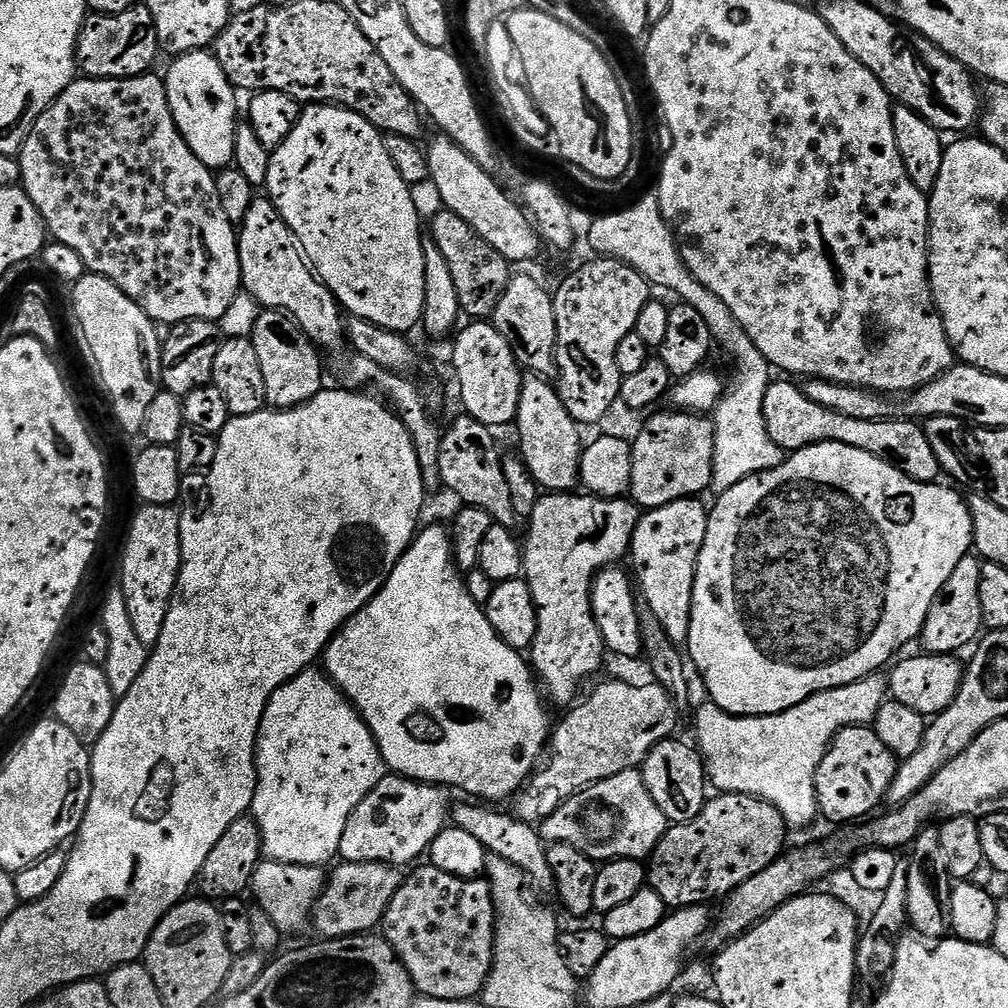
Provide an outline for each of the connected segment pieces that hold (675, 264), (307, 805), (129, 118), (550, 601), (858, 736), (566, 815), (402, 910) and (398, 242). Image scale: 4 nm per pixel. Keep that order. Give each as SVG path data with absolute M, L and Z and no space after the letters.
M659 195L644 196L637 204L632 204L629 208L622 209L621 212L612 212L609 216L598 217L588 228L588 244L596 251L593 253L597 257L620 260L626 266L638 270L638 274L642 274L648 279L649 285L656 287L657 284L660 288L669 288L676 295L677 301L694 306L694 310L698 310L698 314L702 314L706 326L710 326L713 341L719 347L721 344L732 355L732 364L736 367L736 381L730 384L730 387L721 396L720 403L714 409L716 433L714 434L714 466L712 467L711 491L716 494L725 492L730 490L730 486L738 486L738 482L742 482L754 474L774 470L779 464L784 463L786 459L785 449L779 448L776 441L770 438L770 434L766 434L766 418L762 414L762 402L766 398L766 390L770 383L768 359L764 357L762 350L758 350L758 346L754 346L754 342L750 342L750 334L746 334L746 330L742 330L738 318L734 318L734 314L730 314L726 302L722 302L722 298L718 298L718 294L706 290L706 286L702 286L702 282L698 282L698 278L694 278L694 274L690 274L690 270L680 253L680 245L676 243L676 236L664 220L664 215L660 209Z
M315 667L299 672L293 680L286 682L278 690L274 690L274 694L262 714L262 722L256 739L256 793L252 799L250 815L256 821L258 830L262 834L264 856L269 860L277 860L283 864L314 866L315 868L328 866L332 859L335 861L339 857L342 846L342 830L346 830L346 822L350 818L350 814L354 814L358 802L362 802L362 798L366 798L366 794L370 794L370 790L374 790L374 786L378 786L378 782L382 782L385 775L386 765L378 750L378 742L374 738L370 726L366 726L366 722L360 716L359 710L345 698L343 692L336 687L336 683L328 677L327 672L317 670Z
M152 75L131 76L121 80L73 79L68 89L36 119L26 142L20 147L18 159L22 166L22 187L43 218L47 235L55 243L70 246L70 250L74 250L78 258L82 258L85 269L91 275L114 282L114 286L118 286L118 290L122 290L122 294L133 300L157 325L171 326L187 320L219 322L226 314L226 310L230 309L230 304L234 302L236 296L242 292L238 232L230 222L230 218L226 218L222 202L218 202L213 169L198 162L194 150L186 146L174 122L164 81L159 75L157 77Z
M591 494L576 495L541 495L534 506L532 516L526 521L528 540L526 536L522 544L524 550L522 576L530 586L530 594L534 598L538 614L538 634L530 649L530 667L542 685L547 699L553 705L554 703L571 705L581 695L580 683L590 679L599 670L604 656L606 657L604 639L592 613L592 583L599 572L619 565L620 559L623 556L625 559L629 555L632 535L642 515L641 509L628 498L617 502Z
M871 727L844 728L832 739L828 752L818 766L816 797L820 807L819 815L832 820L836 826L842 826L847 820L860 820L868 815L871 817L877 811L875 808L880 803L882 805L885 803L890 786L894 782L897 767L897 756L885 746L882 738L878 738L878 734Z
M631 768L622 770L622 774L614 774L614 778L606 778L602 782L594 782L589 788L575 792L568 800L563 800L550 814L550 818L541 820L538 825L540 839L548 844L566 844L574 846L574 850L582 850L590 859L597 862L609 860L647 861L658 846L658 842L670 827L670 821L662 810L658 810L658 802L650 798L650 790L646 790L643 771Z
M425 866L425 868L420 869L419 868L420 867L417 867L415 870L412 870L417 870L417 872L412 872L409 874L409 876L407 873L407 875L405 875L403 879L401 879L400 888L394 894L394 898L390 898L390 906L386 910L386 914L384 915L384 919L382 921L382 935L384 939L387 940L390 947L396 951L396 956L398 957L398 959L400 959L402 966L407 970L408 976L412 979L413 989L415 989L415 991L419 993L421 997L429 996L430 998L438 998L439 1000L470 1000L479 997L481 993L483 993L484 983L486 982L486 978L490 974L490 970L492 969L492 959L494 958L494 942L496 941L496 917L498 913L496 911L496 904L492 900L492 887L489 886L487 879L484 878L477 878L475 880L463 880L462 878L458 878L454 874L446 874L442 870L438 870L437 868L433 868L431 866Z
M313 104L301 111L294 130L290 130L290 138L286 138L282 146L275 148L271 153L271 158L266 185L267 195L272 205L278 210L278 214L282 214L286 226L290 226L290 230L296 235L296 242L304 254L304 259L308 261L318 279L332 291L341 309L357 320L374 322L374 326L382 326L391 332L411 333L411 328L415 324L417 327L423 321L424 303L426 302L426 262L422 250L420 212L416 209L415 198L412 197L413 189L406 182L402 182L402 174L398 174L398 169L394 167L390 154L386 154L386 142L382 133L370 122L366 122L366 118L362 118L357 112L352 112L348 108L334 104Z

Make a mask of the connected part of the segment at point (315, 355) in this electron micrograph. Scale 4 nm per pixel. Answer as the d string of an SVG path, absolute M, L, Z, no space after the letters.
M275 310L261 311L257 322L254 324L250 339L254 351L258 354L258 363L262 366L262 379L266 381L266 398L273 409L297 408L299 404L310 402L321 392L323 384L320 383L325 383L326 380L322 360L320 364L321 353L311 338L297 326L296 321L288 313Z

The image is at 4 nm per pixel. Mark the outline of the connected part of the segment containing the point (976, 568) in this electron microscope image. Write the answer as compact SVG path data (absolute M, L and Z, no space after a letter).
M969 554L954 566L954 574L946 578L946 586L934 598L934 606L930 606L930 614L926 614L926 622L918 637L919 643L924 643L923 651L934 656L950 656L960 654L969 644L977 643L984 628L982 618L982 601L978 595L982 578L982 563L975 555Z

